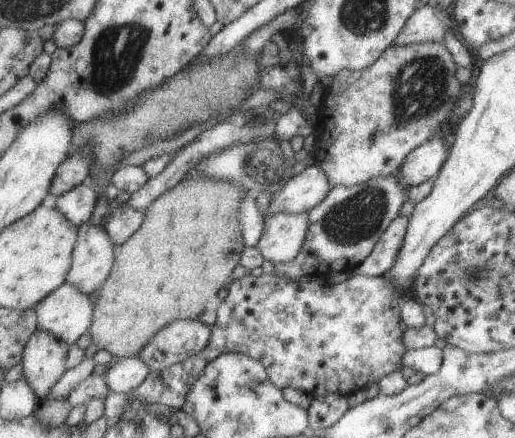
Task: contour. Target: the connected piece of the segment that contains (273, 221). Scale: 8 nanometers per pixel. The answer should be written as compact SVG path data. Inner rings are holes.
M305 211L275 212L264 218L264 230L255 247L264 261L273 264L293 261L301 250L307 228Z

